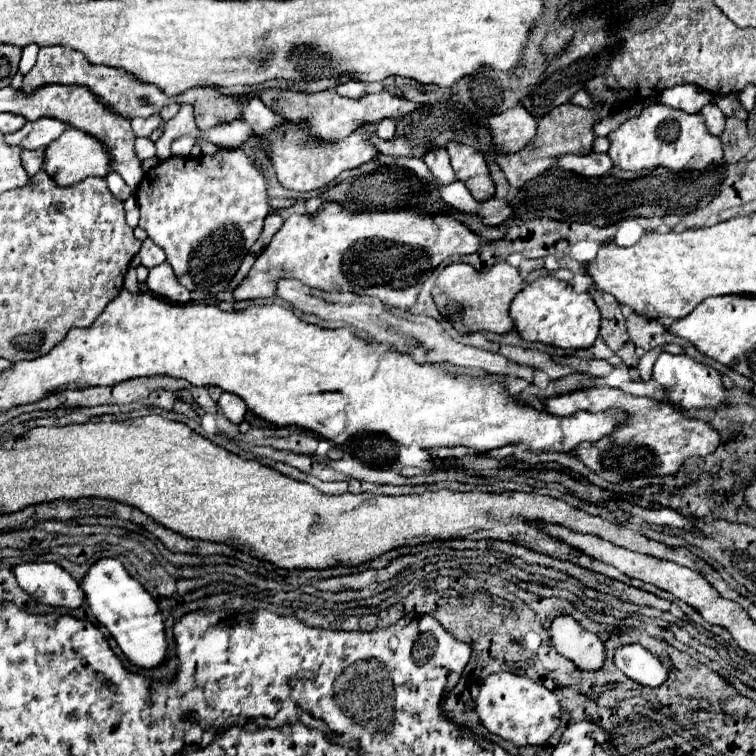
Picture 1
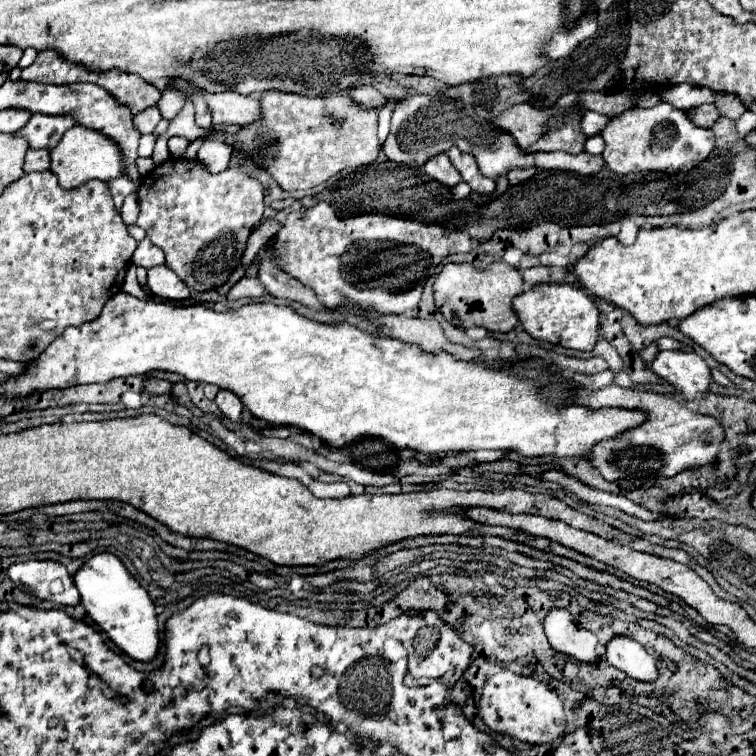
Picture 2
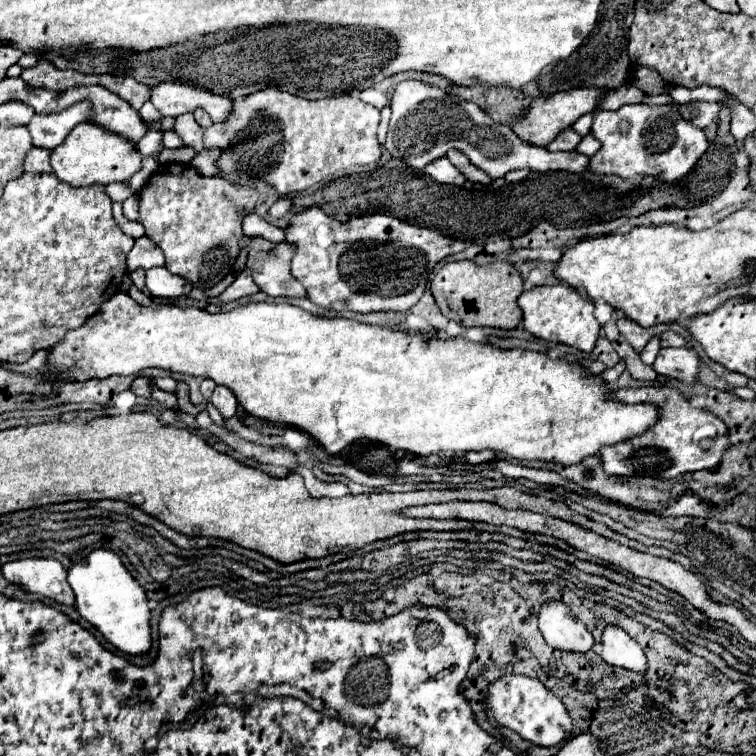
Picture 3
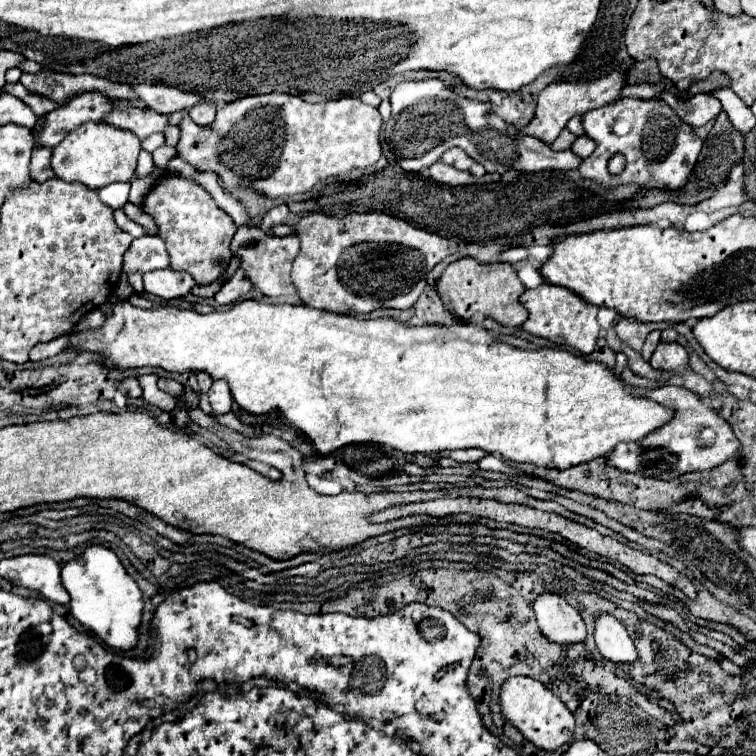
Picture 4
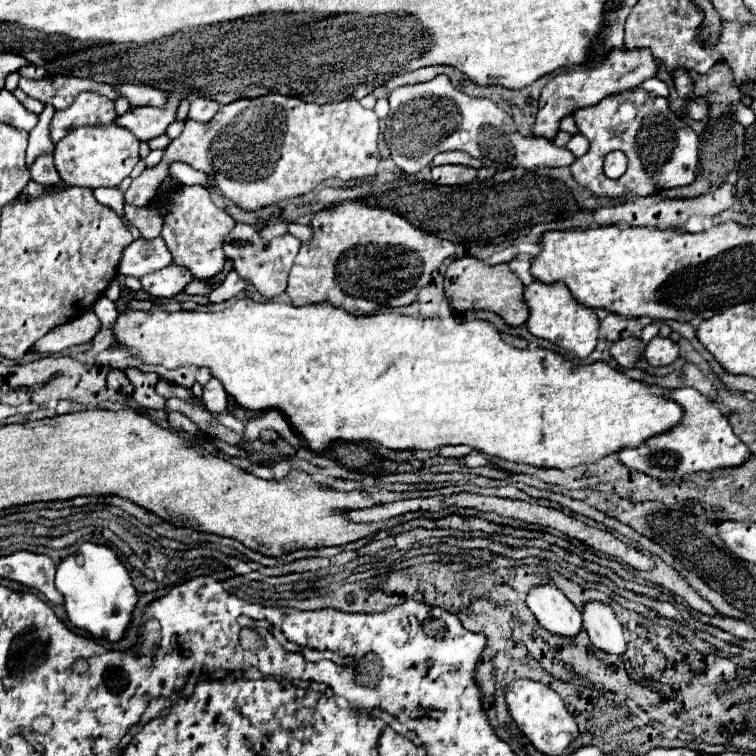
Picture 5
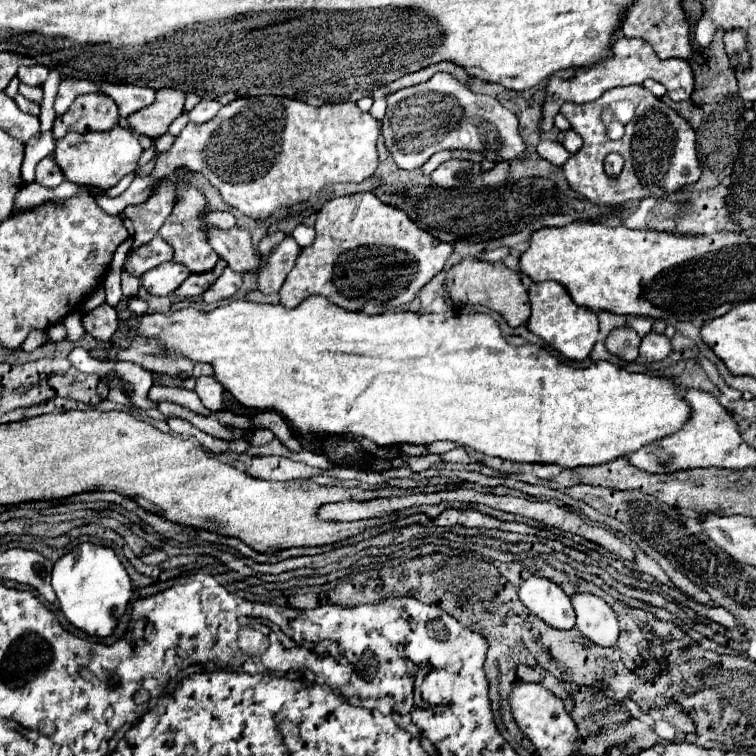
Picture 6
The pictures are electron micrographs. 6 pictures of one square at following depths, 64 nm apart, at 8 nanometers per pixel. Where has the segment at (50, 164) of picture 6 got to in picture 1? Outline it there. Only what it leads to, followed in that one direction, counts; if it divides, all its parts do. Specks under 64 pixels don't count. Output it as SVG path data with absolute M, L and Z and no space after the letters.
M24 150L22 152L22 166L30 176L42 170L42 162L44 162L44 150Z

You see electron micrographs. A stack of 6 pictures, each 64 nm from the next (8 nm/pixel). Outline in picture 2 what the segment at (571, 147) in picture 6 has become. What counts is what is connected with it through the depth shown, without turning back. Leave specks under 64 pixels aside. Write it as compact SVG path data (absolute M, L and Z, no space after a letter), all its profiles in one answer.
M592 136L592 138L588 138L586 140L586 152L590 152L590 154L602 154L604 152L604 148L606 148L606 144L604 144L604 138L600 138L600 136Z

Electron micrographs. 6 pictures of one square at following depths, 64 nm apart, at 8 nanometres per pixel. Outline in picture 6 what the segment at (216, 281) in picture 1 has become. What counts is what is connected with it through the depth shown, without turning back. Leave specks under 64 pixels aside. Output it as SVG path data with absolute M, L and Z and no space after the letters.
M188 188L178 198L172 214L166 218L164 226L160 228L160 236L174 248L174 262L184 264L194 274L202 274L202 272L210 272L218 262L218 254L208 244L208 238L206 238L206 232L202 226L214 226L220 230L228 230L228 228L236 226L236 222L236 218L230 212L208 210L208 202L206 202L206 196L202 190Z

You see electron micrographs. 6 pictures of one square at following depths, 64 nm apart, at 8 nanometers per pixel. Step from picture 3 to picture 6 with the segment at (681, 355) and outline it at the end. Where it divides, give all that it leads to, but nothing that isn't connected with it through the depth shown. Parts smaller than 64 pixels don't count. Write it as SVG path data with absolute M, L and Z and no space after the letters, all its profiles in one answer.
M650 332L646 338L642 338L640 356L644 356L648 362L666 360L670 354L672 354L672 344L664 334Z

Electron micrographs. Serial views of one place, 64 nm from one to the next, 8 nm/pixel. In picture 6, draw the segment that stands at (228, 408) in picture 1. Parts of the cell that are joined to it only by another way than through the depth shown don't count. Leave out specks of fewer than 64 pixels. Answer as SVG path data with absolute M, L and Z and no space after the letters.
M200 378L196 382L196 394L200 396L202 404L210 410L210 412L220 412L222 410L222 394L224 388L216 378Z

